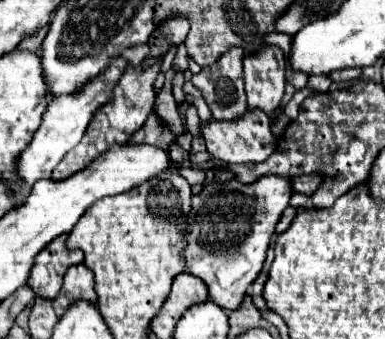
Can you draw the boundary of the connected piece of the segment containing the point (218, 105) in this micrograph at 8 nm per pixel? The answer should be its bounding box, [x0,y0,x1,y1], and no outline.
[192,47,246,121]

